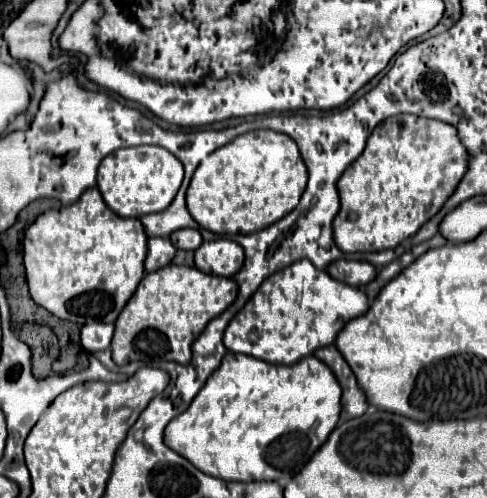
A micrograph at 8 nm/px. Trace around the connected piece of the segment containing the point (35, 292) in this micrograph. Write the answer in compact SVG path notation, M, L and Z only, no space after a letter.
M88 188L78 202L66 208L42 212L26 230L22 240L26 282L32 300L62 320L70 320L76 324L112 324L144 276L146 240L148 236L142 228L142 222L138 218L120 218L118 214L114 214L96 188Z

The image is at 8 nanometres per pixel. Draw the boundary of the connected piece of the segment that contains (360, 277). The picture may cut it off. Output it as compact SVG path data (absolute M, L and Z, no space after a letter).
M336 260L336 262L328 264L326 272L334 280L340 280L340 282L356 286L356 288L362 288L376 278L376 268L372 264L356 262L356 260Z

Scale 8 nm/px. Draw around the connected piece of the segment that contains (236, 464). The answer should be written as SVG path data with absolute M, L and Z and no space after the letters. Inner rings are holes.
M228 352L188 410L170 420L164 430L164 444L214 478L236 482L292 478L336 428L340 418L340 396L342 388L334 380L334 374L316 356L306 356L292 366L278 366L246 354Z

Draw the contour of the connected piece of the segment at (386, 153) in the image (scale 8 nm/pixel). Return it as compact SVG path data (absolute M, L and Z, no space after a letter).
M398 114L380 122L370 134L364 152L354 160L338 180L340 212L334 218L334 242L342 252L378 252L396 248L406 238L414 236L420 226L430 220L450 192L458 186L458 180L466 174L468 154L456 136L456 128L446 122L420 118L412 114Z

